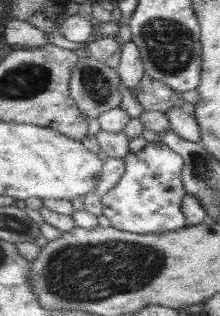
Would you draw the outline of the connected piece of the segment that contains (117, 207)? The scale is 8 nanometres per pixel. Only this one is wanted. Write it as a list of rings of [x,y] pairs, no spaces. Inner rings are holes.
[[[160,140],[159,142],[148,142],[138,153],[130,152],[124,161],[126,172],[122,180],[101,199],[102,213],[111,219],[112,227],[132,233],[164,234],[182,230],[188,226],[187,215],[184,215],[183,212],[183,199],[188,194],[183,181],[184,167],[186,167],[183,156]]]

